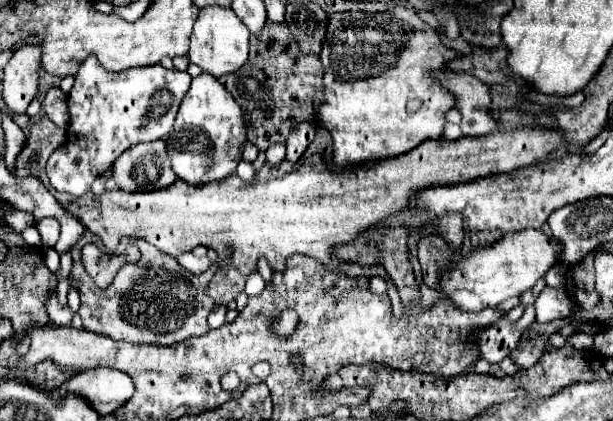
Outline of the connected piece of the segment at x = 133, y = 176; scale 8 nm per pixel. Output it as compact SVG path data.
M165 141L139 143L113 163L113 179L123 191L155 191L169 187L177 177L167 159Z

